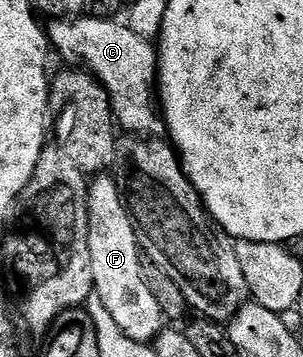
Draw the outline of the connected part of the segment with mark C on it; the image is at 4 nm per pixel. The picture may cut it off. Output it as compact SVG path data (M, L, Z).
M70 17L50 22L47 38L52 50L56 54L58 51L69 62L66 64L80 65L100 81L109 94L114 120L122 132L133 137L161 137L166 134L165 117L159 110L159 51L150 40L137 36L124 22L88 17Z

